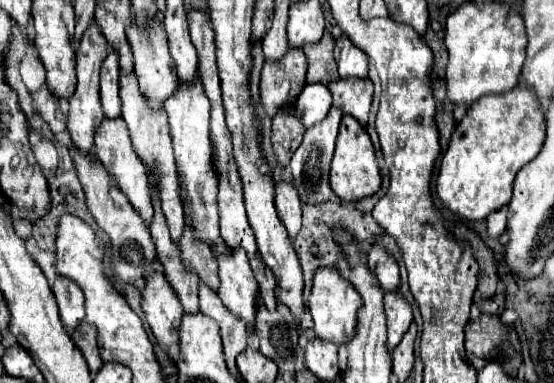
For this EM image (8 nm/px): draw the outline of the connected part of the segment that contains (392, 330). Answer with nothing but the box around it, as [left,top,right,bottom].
[385,291,413,349]

